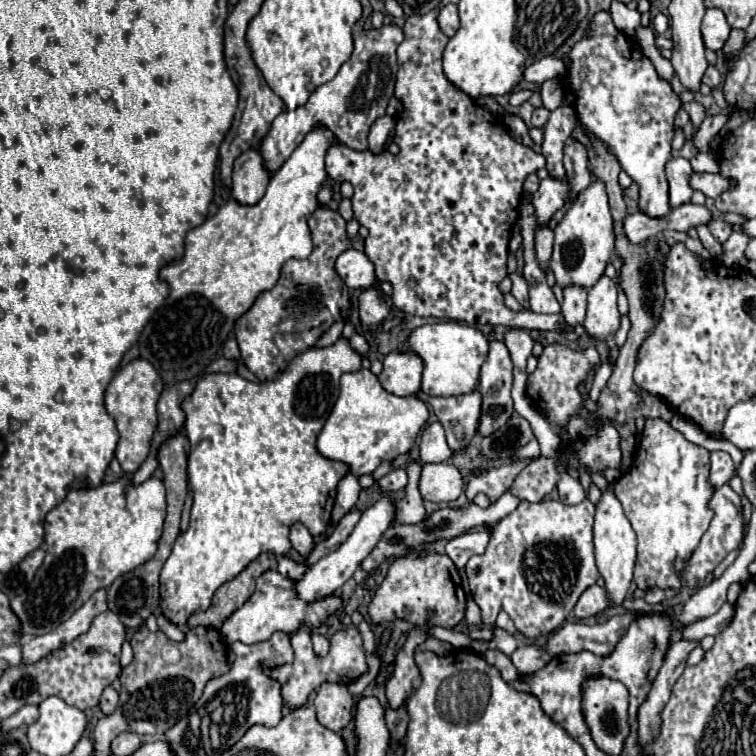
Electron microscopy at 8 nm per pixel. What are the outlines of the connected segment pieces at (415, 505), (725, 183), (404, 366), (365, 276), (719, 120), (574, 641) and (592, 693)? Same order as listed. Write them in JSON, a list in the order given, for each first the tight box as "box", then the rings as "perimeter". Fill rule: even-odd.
[{"box":[396,463,426,523],"perimeter":[[[412,463],[406,467],[408,471],[408,485],[406,485],[406,497],[398,501],[400,511],[396,511],[398,523],[420,523],[426,517],[422,497],[418,493],[418,479],[420,479],[420,465]]]},{"box":[690,173,736,199],"perimeter":[[[694,173],[690,183],[692,183],[694,189],[698,189],[706,197],[714,197],[714,199],[736,185],[734,179],[724,177],[722,173]]]},{"box":[378,351,422,395],"perimeter":[[[390,351],[384,357],[384,371],[378,375],[382,387],[394,395],[416,395],[420,389],[422,359],[416,353]]]},{"box":[336,249,376,289],"perimeter":[[[346,249],[336,259],[336,273],[350,289],[368,289],[376,281],[370,259],[356,249]]]},{"box":[694,115,728,151],"perimeter":[[[714,115],[714,117],[706,117],[702,121],[702,125],[696,129],[694,133],[694,147],[698,151],[708,151],[710,149],[710,141],[718,135],[718,131],[724,127],[724,123],[728,121],[726,115]]]},{"box":[544,613,632,657],"perimeter":[[[624,613],[592,627],[584,623],[564,623],[546,637],[544,649],[552,657],[562,653],[576,653],[582,649],[592,651],[594,655],[608,655],[612,647],[616,647],[616,643],[620,641],[620,635],[628,629],[628,623],[632,619],[632,613]]]},{"box":[584,679,628,755],"perimeter":[[[588,679],[584,683],[584,717],[592,731],[596,745],[608,755],[620,755],[622,741],[628,737],[628,723],[626,723],[626,709],[628,709],[628,689],[620,681],[610,679]]]}]

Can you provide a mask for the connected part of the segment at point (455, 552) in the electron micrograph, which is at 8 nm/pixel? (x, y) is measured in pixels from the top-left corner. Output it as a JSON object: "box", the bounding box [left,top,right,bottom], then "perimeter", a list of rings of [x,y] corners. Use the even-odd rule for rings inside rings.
{"box":[446,529,490,569],"perimeter":[[[472,529],[456,539],[450,539],[446,543],[446,555],[454,561],[454,565],[458,569],[464,569],[464,565],[468,563],[468,559],[472,555],[480,555],[486,551],[490,535],[482,529]]]}

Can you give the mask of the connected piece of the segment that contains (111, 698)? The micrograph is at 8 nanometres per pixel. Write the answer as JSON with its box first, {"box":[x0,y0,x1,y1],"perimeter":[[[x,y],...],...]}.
{"box":[100,687,118,715],"perimeter":[[[106,687],[102,697],[100,697],[100,709],[104,715],[112,715],[118,705],[118,693],[112,687]]]}

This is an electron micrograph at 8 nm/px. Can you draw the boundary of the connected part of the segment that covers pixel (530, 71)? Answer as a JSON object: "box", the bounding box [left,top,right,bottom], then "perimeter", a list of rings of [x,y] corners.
{"box":[524,57,566,83],"perimeter":[[[542,57],[540,61],[532,63],[530,67],[524,69],[524,81],[530,81],[530,83],[544,83],[548,79],[560,79],[566,71],[566,63],[562,59],[556,59],[556,57]]]}

